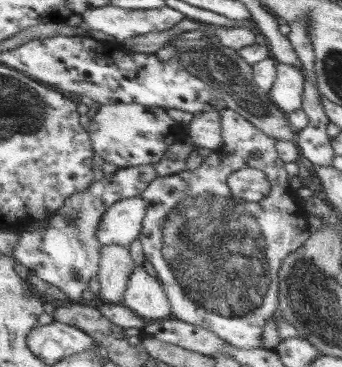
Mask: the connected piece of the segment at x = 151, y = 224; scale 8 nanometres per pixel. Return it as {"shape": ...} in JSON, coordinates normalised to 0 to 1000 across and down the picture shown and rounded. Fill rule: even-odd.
{"shape":[[[681,297],[646,300],[646,316],[652,403],[617,411],[582,458],[465,480],[415,529],[436,575],[409,654],[430,711],[459,733],[459,757],[491,798],[506,864],[605,891],[705,951],[751,954],[769,946],[775,880],[810,864],[819,847],[819,733],[830,711],[901,657],[906,629],[892,586],[857,586],[860,515],[833,439],[810,411],[813,381]],[[719,455],[766,460],[792,490],[792,531],[766,550],[722,550],[678,523],[670,485],[681,469]]]}

